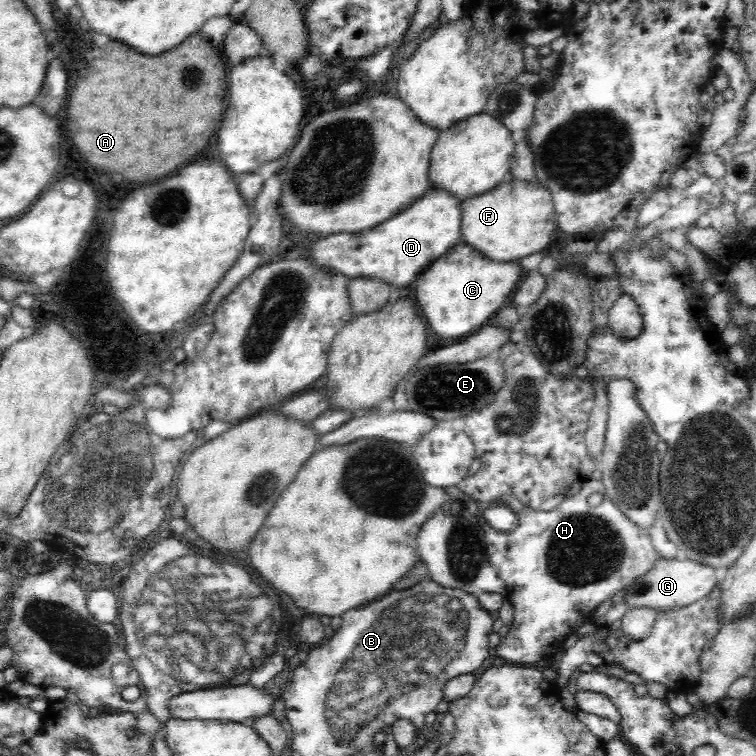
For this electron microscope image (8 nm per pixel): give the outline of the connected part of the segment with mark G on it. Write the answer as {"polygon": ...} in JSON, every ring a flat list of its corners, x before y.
{"polygon":[[679,557,677,560,659,559,655,564,652,564,652,568,643,572,642,576,638,576,636,580,632,580,627,587,622,589,616,600,623,602,627,606,627,610,651,608,658,613,686,608,712,592,712,588,717,584,714,571,714,568,706,567,683,557]]}

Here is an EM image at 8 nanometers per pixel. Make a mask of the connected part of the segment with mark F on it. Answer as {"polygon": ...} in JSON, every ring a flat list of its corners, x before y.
{"polygon":[[509,176,506,181,500,182,496,188,465,198,462,201,461,240,472,245,477,251,484,253,492,260,520,260,524,256,534,254,534,252,545,252,553,245,552,236,554,236,556,229,556,211,554,210,552,192,538,179,523,182]]}

